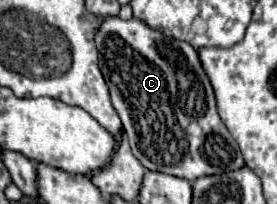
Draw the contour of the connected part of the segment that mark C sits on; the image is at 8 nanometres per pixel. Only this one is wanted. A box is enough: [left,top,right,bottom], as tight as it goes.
[96,16,246,182]

